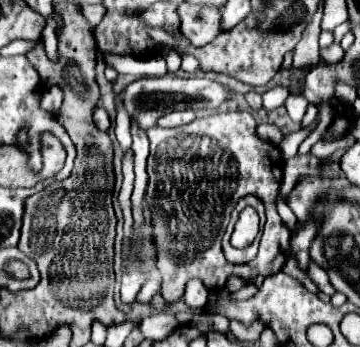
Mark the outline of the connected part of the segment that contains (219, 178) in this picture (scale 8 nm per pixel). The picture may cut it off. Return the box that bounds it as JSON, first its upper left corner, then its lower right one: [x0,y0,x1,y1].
[147,112,291,302]

